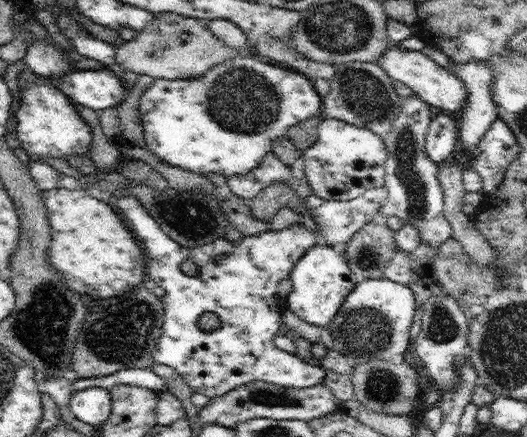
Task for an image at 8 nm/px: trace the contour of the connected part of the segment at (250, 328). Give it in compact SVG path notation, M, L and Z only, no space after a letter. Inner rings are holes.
M134 195L118 197L114 202L138 236L144 240L144 248L150 256L148 274L150 278L165 290L161 299L163 310L163 334L156 350L152 352L155 363L164 364L181 375L185 384L193 392L202 393L208 398L225 395L240 384L249 384L262 380L269 384L284 387L304 388L323 383L325 370L313 361L306 362L300 356L279 350L274 338L283 334L283 313L285 307L278 295L278 286L284 278L290 277L291 269L300 260L303 253L316 245L316 234L302 225L285 226L280 230L266 229L256 236L244 236L239 242L230 242L218 238L210 244L196 248L186 248L172 240L160 225L147 213L143 204ZM192 259L196 263L197 273L190 276L182 272L181 264ZM207 312L214 313L220 319L220 328L206 332L198 327L200 317Z

